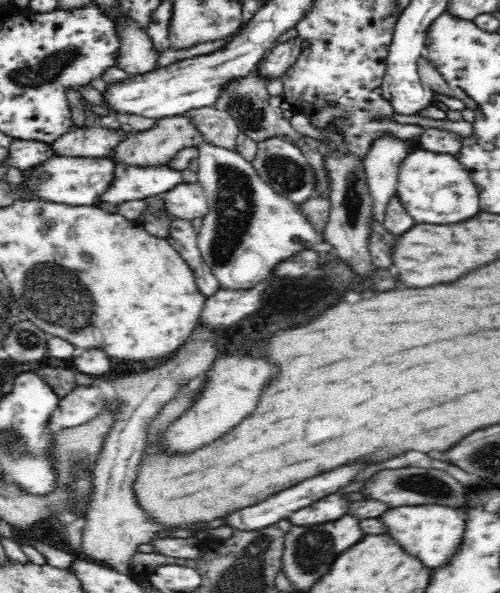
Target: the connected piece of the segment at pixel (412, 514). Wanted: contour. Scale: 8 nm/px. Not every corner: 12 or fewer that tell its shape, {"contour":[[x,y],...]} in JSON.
{"contour":[[449,506],[383,516],[391,536],[427,568],[449,566],[467,522]]}

